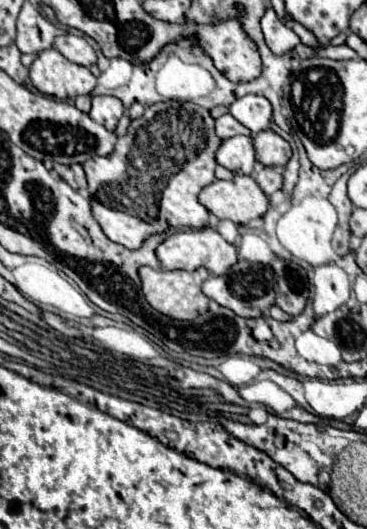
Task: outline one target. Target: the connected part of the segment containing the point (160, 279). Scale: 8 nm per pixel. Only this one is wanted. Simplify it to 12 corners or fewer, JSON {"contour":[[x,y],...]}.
{"contour":[[141,267],[149,305],[189,321],[207,311],[207,269]]}

